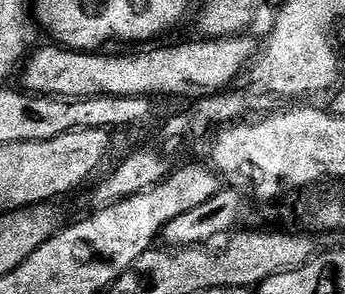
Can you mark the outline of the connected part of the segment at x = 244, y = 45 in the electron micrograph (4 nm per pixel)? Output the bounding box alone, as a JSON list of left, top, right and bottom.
[21,34,260,98]

